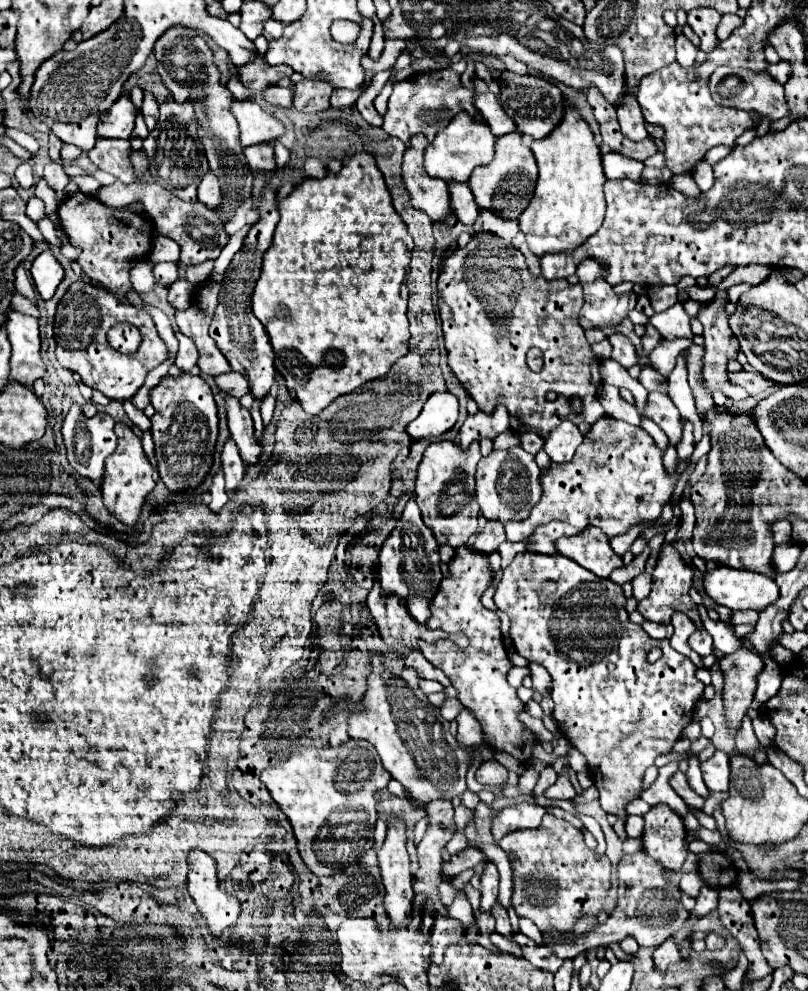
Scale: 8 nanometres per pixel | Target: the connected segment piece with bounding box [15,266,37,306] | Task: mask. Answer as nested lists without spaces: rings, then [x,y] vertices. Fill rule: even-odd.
[[[19,266],[17,272],[15,272],[15,290],[37,306],[37,294],[35,294],[33,284],[31,284],[31,280],[29,280],[29,276],[27,276],[27,272],[25,272],[23,266]]]

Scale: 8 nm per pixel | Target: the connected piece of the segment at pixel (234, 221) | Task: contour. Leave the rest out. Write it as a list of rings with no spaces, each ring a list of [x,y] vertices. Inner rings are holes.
[[[250,197],[237,206],[234,216],[224,224],[224,228],[228,235],[246,226],[246,215],[248,211],[252,209],[252,204],[253,200]]]

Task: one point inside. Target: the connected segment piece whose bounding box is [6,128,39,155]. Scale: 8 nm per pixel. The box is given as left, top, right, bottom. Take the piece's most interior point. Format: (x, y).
(23, 139)

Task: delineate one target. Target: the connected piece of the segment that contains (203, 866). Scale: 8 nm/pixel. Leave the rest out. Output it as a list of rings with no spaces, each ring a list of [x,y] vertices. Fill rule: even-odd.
[[[201,850],[189,852],[187,890],[199,914],[205,918],[211,936],[219,938],[225,928],[235,924],[241,904],[221,888],[215,874],[215,860]]]

